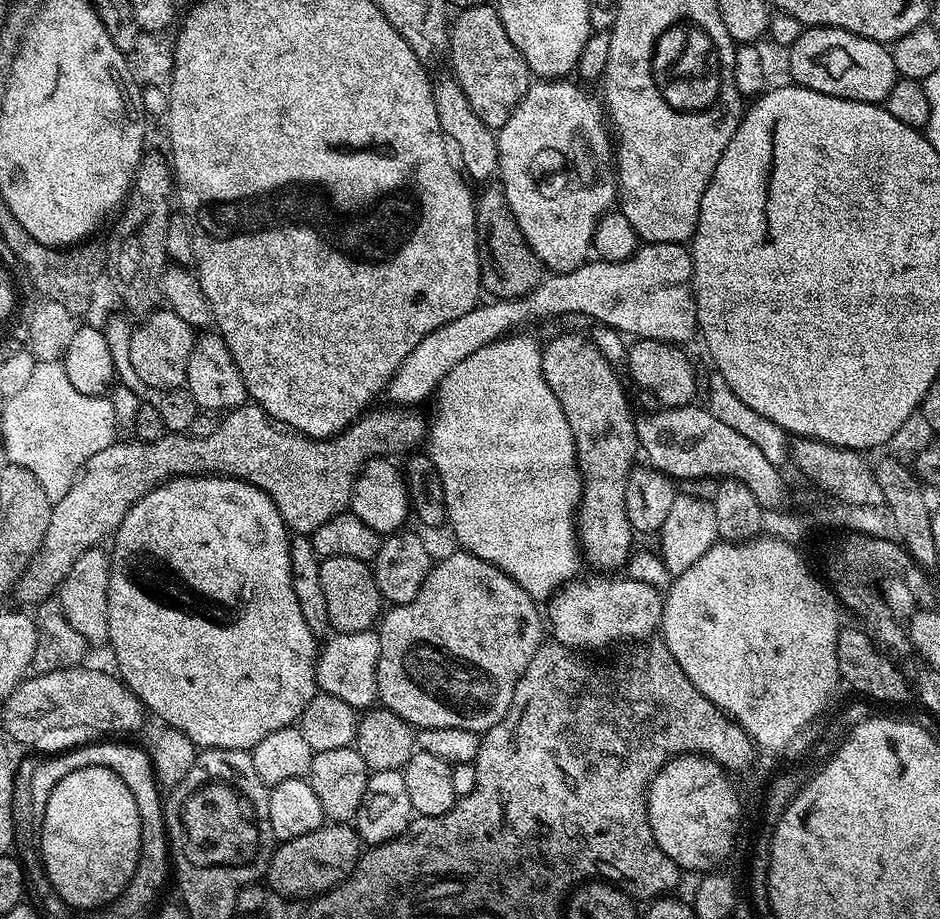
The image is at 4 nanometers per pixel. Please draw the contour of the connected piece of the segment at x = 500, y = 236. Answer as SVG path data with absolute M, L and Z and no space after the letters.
M503 187L488 188L475 197L476 243L480 259L480 283L489 297L497 300L513 300L530 294L542 282L546 269L526 242L518 222L508 205Z

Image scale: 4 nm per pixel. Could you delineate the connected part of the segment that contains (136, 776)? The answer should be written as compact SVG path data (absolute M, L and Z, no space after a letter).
M102 742L100 744L90 744L82 746L68 754L37 761L34 764L33 772L30 774L30 782L27 787L27 799L31 819L41 821L45 814L46 802L49 801L53 788L74 770L89 769L90 766L109 769L114 774L118 774L126 782L131 794L134 795L134 802L137 803L139 824L142 826L141 841L149 841L151 832L157 841L167 839L167 828L164 824L164 802L160 800L162 793L159 781L153 773L151 755L144 749L136 748L128 744L118 744L116 742Z

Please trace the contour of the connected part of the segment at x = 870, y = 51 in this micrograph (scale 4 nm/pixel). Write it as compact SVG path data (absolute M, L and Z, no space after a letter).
M808 26L801 31L800 37L787 49L788 68L797 85L821 92L827 96L840 96L843 100L857 100L867 104L880 104L887 101L890 90L898 79L892 53L881 41L862 38L841 28L822 28Z

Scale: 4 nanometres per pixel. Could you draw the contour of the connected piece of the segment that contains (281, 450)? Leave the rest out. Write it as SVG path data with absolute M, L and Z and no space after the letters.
M246 402L240 408L234 408L223 417L224 420L213 432L205 436L193 434L166 434L154 442L146 442L135 438L129 444L114 442L84 465L68 493L55 501L50 514L50 526L46 530L46 538L42 546L34 554L34 558L24 569L22 584L32 591L36 602L51 597L59 589L60 583L70 574L74 562L86 554L86 550L97 547L101 542L113 535L120 527L122 518L137 504L147 492L156 489L157 484L178 476L232 476L236 480L244 480L247 484L258 486L278 506L284 523L296 534L311 534L322 526L322 522L330 522L338 513L345 511L352 503L352 491L356 478L365 464L370 460L387 457L388 452L411 453L425 443L426 420L419 416L419 411L408 406L387 406L381 412L369 411L361 415L343 434L326 440L313 440L300 432L291 431L272 419L260 407Z

